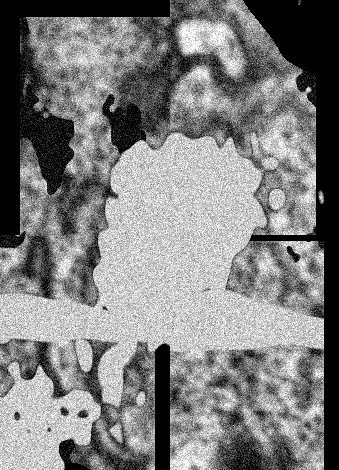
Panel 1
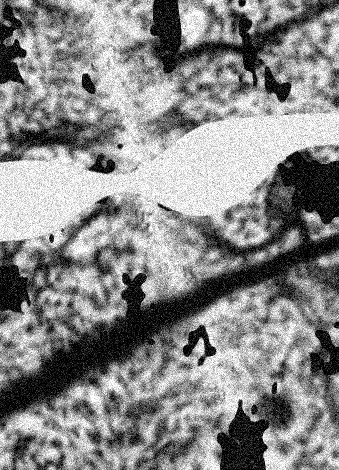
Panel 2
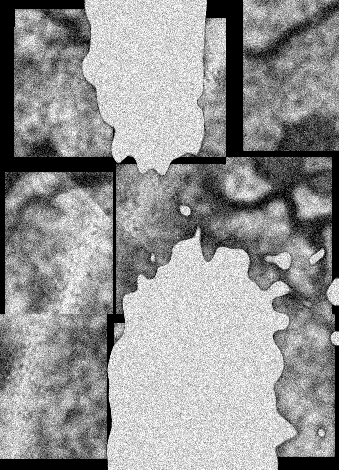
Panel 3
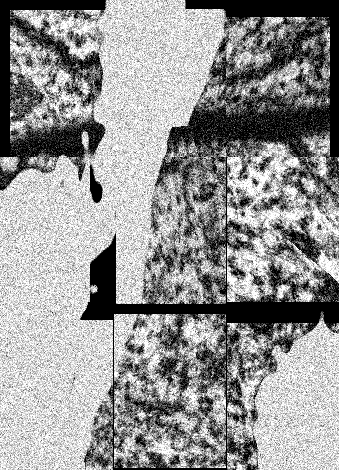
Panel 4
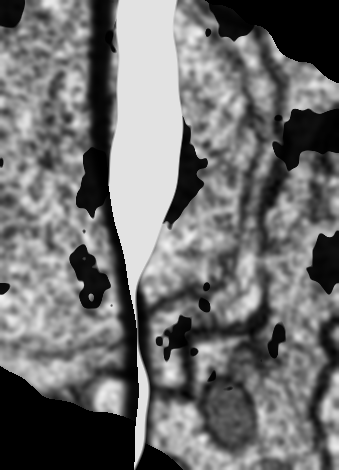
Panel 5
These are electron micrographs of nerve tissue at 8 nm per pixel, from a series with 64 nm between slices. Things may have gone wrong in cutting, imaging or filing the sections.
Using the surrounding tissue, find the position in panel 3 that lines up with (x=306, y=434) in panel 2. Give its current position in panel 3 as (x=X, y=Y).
(x=282, y=391)

